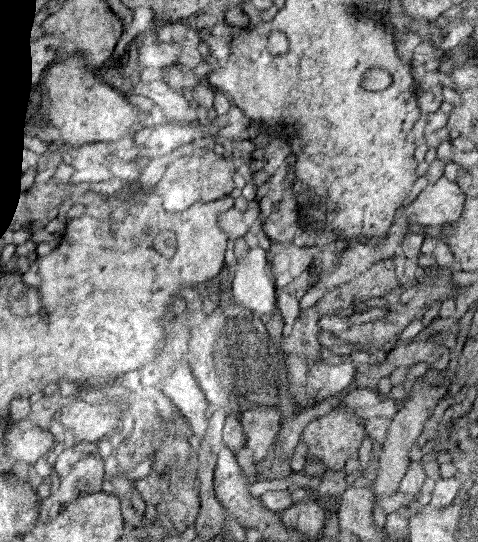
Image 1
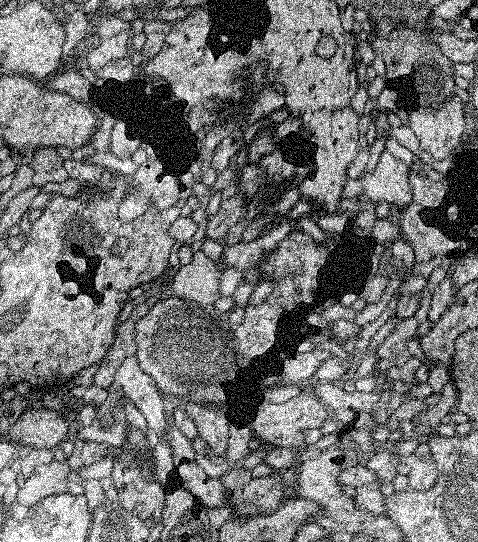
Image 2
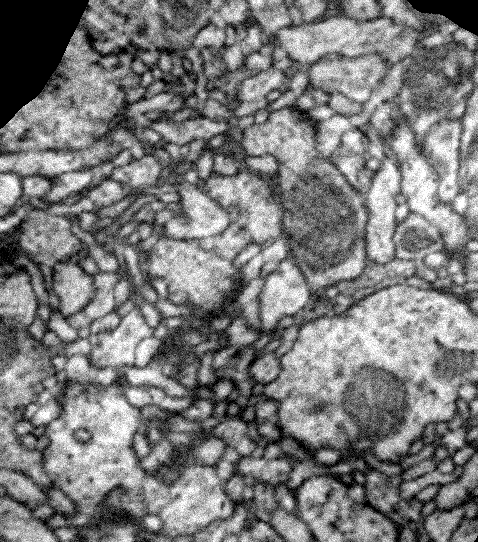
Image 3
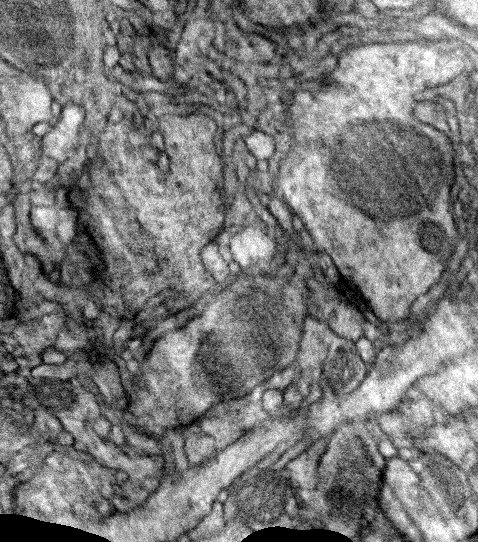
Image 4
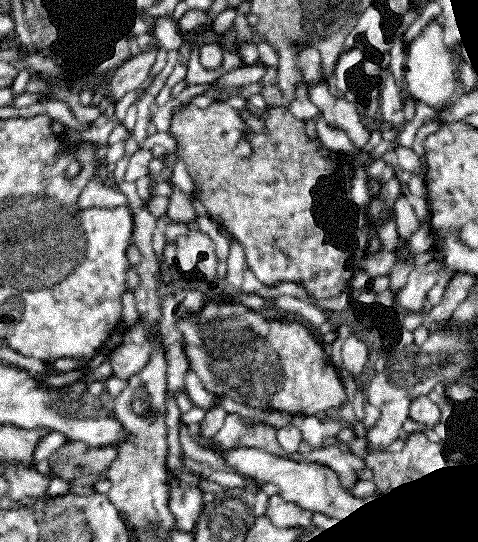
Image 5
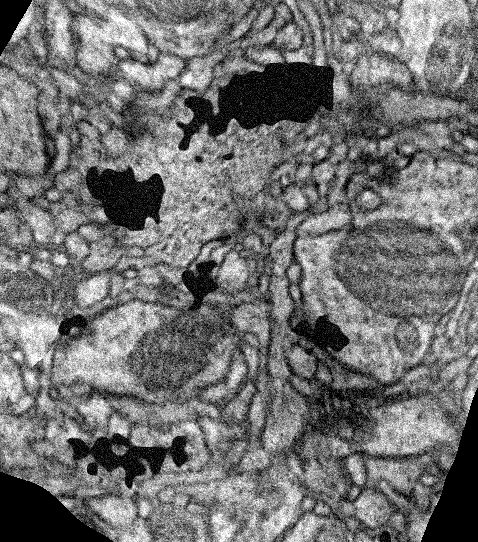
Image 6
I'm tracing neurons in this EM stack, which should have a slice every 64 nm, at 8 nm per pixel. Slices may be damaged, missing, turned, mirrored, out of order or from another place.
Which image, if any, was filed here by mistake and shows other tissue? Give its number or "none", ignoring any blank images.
none

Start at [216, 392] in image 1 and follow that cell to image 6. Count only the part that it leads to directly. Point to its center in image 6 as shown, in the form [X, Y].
[146, 349]

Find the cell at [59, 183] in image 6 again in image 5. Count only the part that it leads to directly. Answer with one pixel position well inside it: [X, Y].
[406, 218]

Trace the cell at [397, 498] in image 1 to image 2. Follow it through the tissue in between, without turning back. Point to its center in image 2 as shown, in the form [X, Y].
[359, 476]

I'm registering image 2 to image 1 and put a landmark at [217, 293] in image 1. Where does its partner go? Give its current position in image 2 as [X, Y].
[159, 287]

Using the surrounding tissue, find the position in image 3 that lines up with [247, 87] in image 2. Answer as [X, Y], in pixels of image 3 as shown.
[172, 452]

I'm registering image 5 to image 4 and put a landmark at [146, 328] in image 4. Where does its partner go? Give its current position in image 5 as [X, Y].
[310, 317]

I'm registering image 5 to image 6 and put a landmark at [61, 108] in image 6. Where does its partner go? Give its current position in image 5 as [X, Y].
[405, 156]

